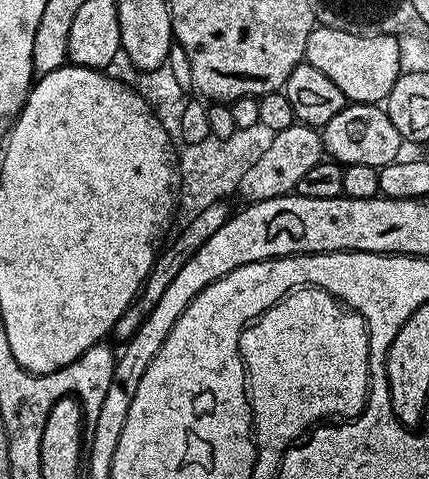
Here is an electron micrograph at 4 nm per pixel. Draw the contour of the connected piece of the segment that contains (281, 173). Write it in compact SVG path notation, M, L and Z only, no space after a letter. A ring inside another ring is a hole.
M298 122L290 124L285 130L275 134L269 150L258 162L253 162L245 174L241 174L241 182L237 189L237 196L247 204L256 204L262 200L272 200L278 196L290 196L295 192L297 182L308 170L313 170L325 158L325 149L320 129L310 124Z

